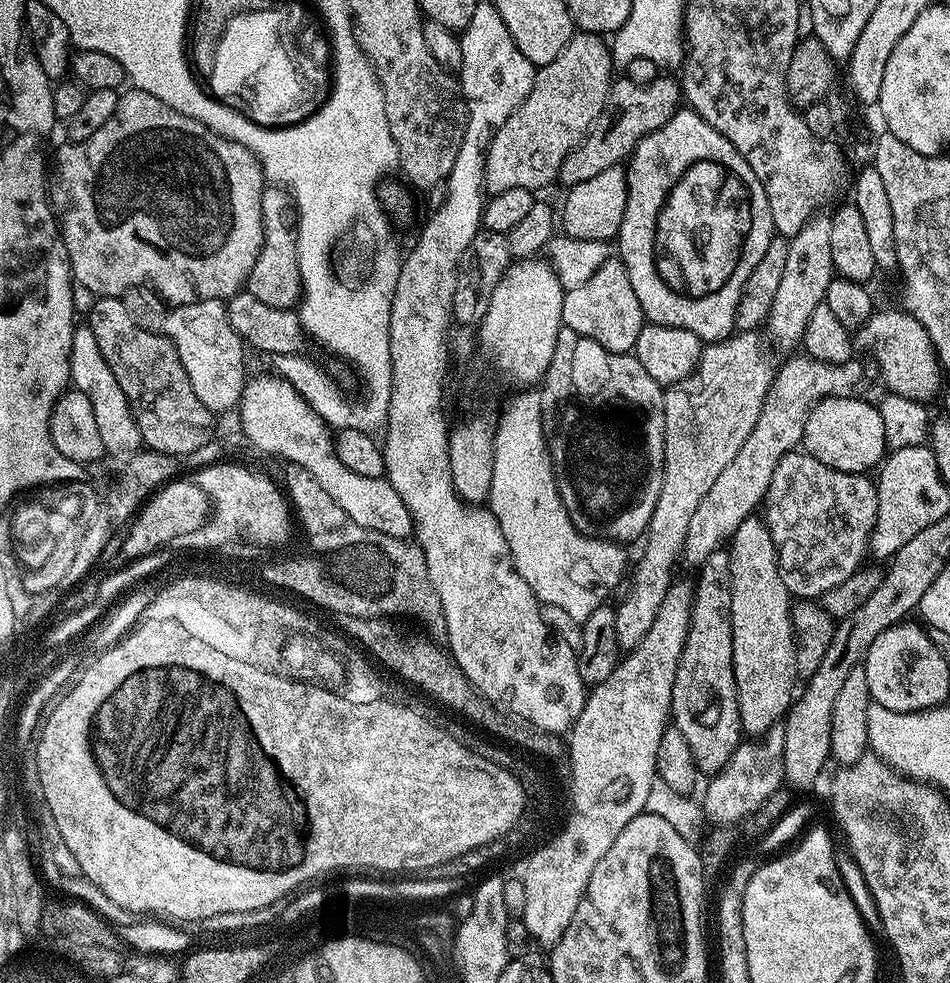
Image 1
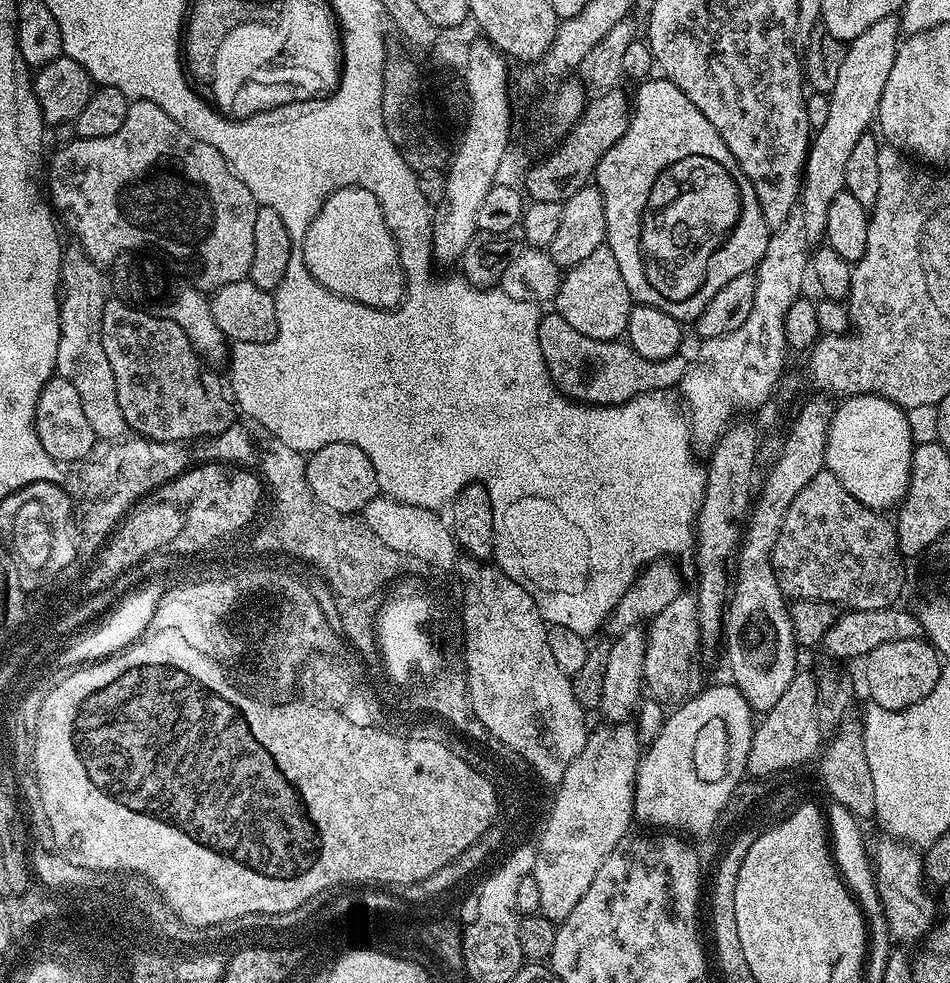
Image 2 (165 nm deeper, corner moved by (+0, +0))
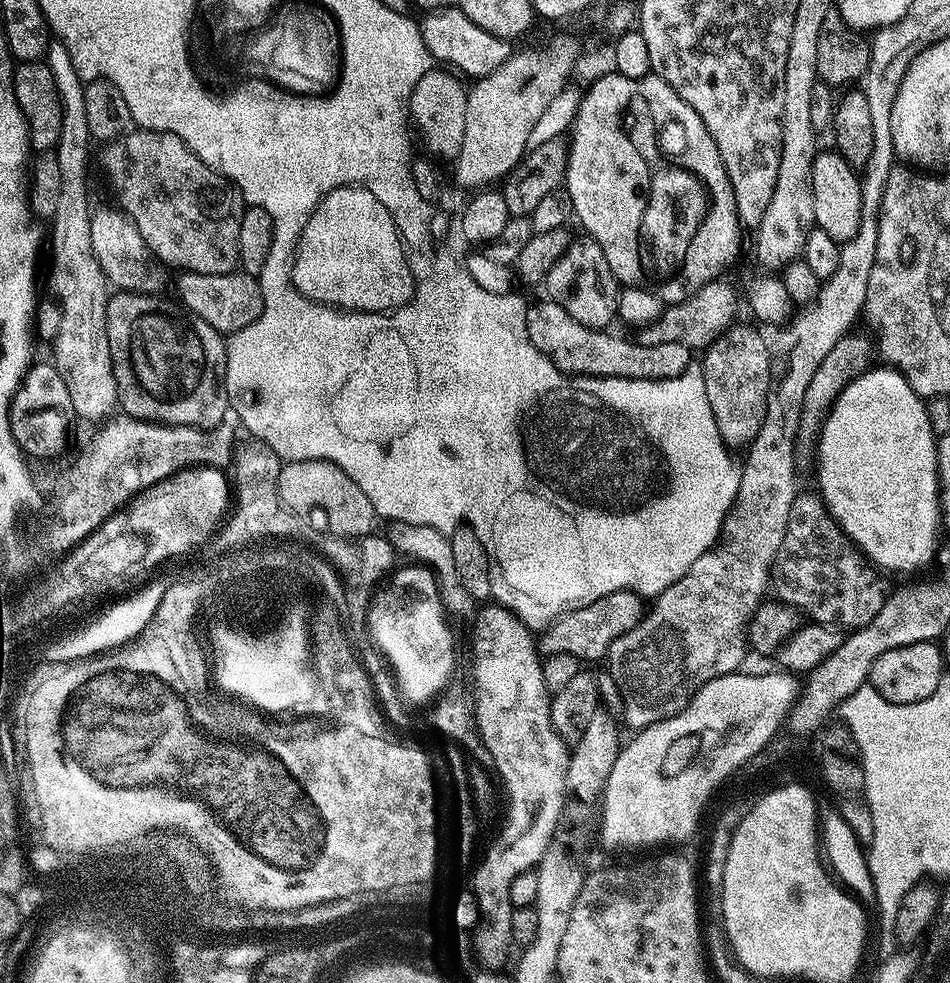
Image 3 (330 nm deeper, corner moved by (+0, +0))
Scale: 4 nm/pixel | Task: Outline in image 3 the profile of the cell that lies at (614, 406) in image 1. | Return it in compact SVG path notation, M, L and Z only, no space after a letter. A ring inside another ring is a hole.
M541 298L537 304L528 304L526 310L526 334L530 334L530 342L543 356L550 358L554 366L563 372L576 376L601 376L602 378L630 378L631 380L665 380L681 376L694 363L693 349L682 346L682 342L665 342L662 346L642 346L635 339L623 340L620 336L611 336L611 331L582 326L582 322L574 322L562 306L552 300Z

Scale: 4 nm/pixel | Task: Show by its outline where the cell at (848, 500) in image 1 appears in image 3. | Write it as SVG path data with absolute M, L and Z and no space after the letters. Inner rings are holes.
M801 491L794 498L794 506L790 506L786 538L782 538L782 546L778 550L776 563L770 573L770 584L774 589L775 599L789 604L813 624L831 624L832 627L841 630L861 628L874 622L874 618L878 618L882 610L886 599L883 580L885 577L869 563L864 553L836 525L836 519L829 514L823 499L815 491L812 492Z

